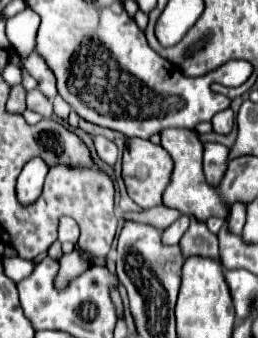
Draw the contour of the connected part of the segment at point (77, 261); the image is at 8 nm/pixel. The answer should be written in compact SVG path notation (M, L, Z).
M77 248L73 252L69 252L69 254L63 254L61 260L59 260L59 264L61 264L61 270L57 274L57 286L59 288L67 286L67 282L71 278L79 276L81 272L85 272L89 268L89 262L83 260L83 256L81 256L81 252Z

